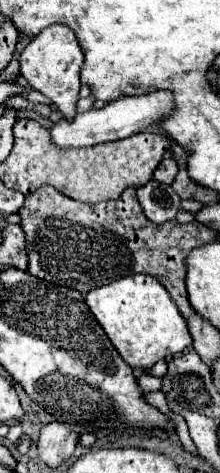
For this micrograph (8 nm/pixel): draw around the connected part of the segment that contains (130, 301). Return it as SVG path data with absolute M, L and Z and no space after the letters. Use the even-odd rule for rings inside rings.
M132 274L94 288L86 294L86 304L124 362L132 368L152 368L158 360L184 352L192 344L186 320L182 318L176 302L154 276Z

